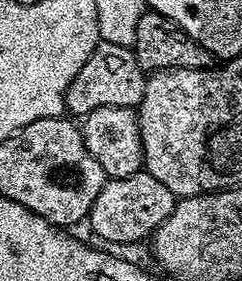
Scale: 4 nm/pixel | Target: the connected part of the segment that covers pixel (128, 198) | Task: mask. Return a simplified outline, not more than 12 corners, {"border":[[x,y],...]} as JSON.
{"border":[[143,169],[107,179],[88,224],[103,244],[140,243],[176,197]]}

